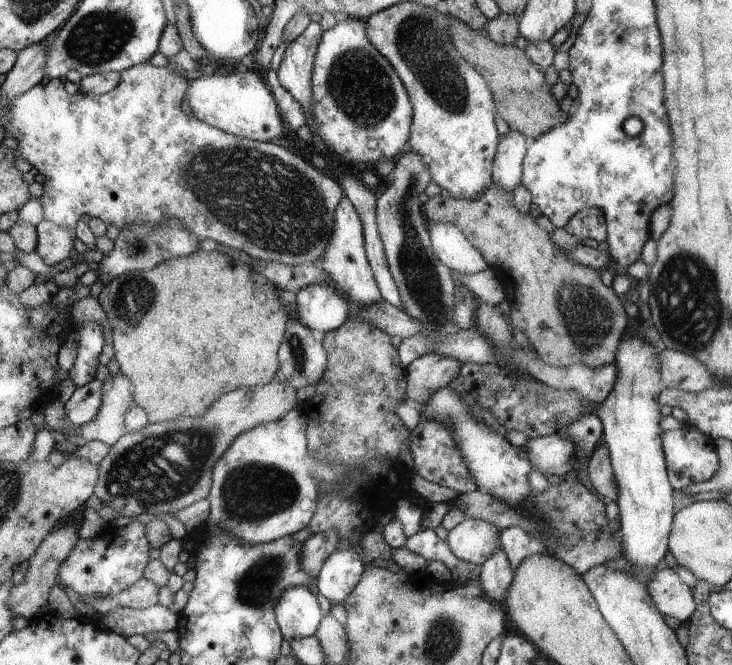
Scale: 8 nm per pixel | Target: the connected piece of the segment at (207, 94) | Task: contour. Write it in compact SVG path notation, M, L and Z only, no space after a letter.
M204 69L203 73L193 75L192 79L189 77L190 88L186 91L186 100L194 116L231 135L253 141L271 143L271 140L284 138L284 124L278 114L276 100L255 69L227 75L212 74L210 69Z

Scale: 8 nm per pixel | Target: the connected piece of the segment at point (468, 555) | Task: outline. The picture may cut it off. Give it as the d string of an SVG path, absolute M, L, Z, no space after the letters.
M465 518L463 522L460 522L448 532L445 541L446 544L449 544L450 550L452 550L460 560L481 565L484 564L486 560L490 560L490 556L496 555L497 552L501 550L501 534L502 529L489 521Z

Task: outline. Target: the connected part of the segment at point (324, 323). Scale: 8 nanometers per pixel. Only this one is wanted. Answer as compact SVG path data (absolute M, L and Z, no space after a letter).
M326 282L302 288L295 303L297 321L319 336L336 331L350 316L349 301Z

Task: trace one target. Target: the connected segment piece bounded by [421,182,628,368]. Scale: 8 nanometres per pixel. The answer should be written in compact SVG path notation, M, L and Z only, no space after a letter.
M492 182L478 198L444 199L435 195L421 209L429 225L452 224L459 228L499 274L505 284L510 322L516 330L522 330L542 362L556 368L572 364L602 368L616 359L618 344L628 326L620 298L600 282L598 270L578 264L567 251L552 244L530 212L519 212L512 192Z

